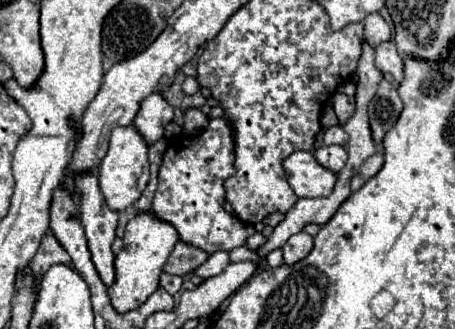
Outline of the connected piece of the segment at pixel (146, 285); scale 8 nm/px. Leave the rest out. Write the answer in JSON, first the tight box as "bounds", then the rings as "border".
{"bounds":[108,213,178,313],"border":[[[138,213],[136,217],[128,221],[126,235],[124,235],[124,249],[116,255],[116,261],[114,261],[116,281],[114,285],[108,287],[110,303],[118,313],[128,313],[132,309],[138,309],[158,289],[162,267],[176,243],[178,243],[176,229],[156,219],[152,213]]]}

